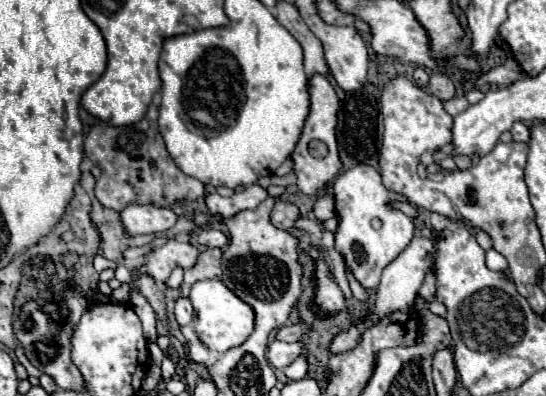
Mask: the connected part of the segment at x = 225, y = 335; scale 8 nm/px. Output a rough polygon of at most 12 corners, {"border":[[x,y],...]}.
{"border":[[221,280],[195,282],[193,328],[215,352],[253,332],[255,312]]}

